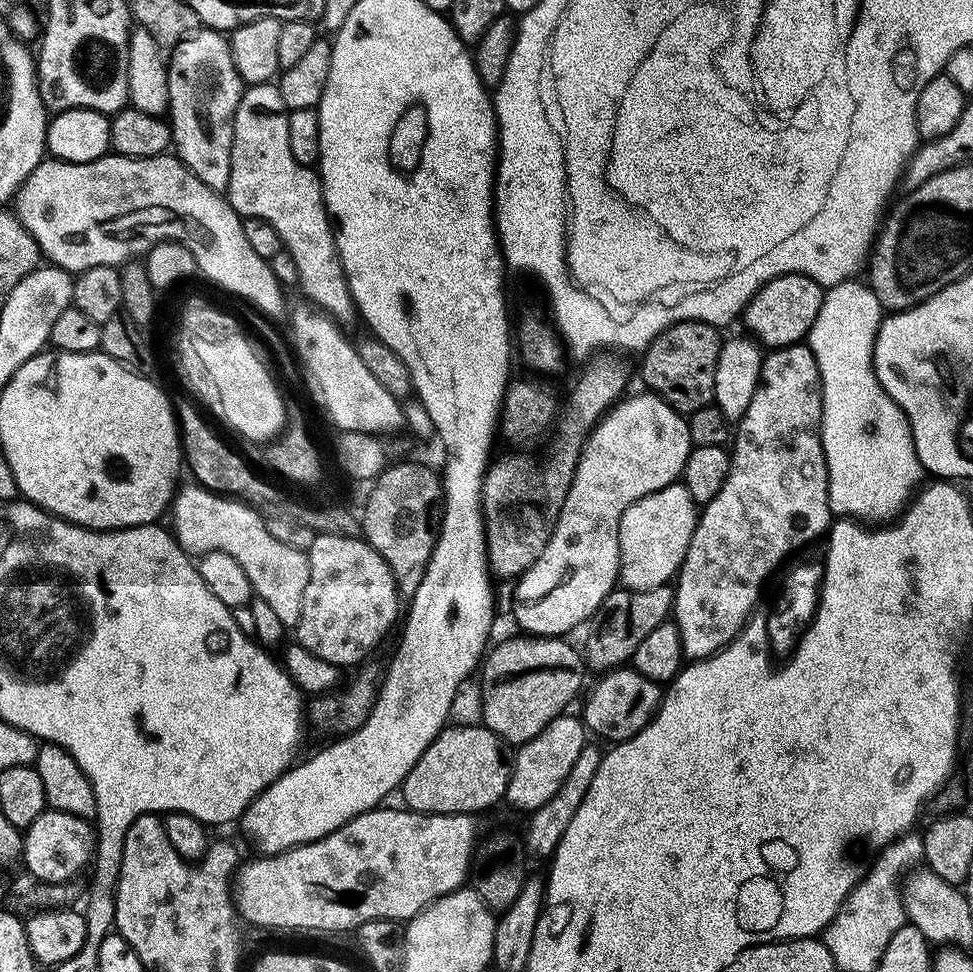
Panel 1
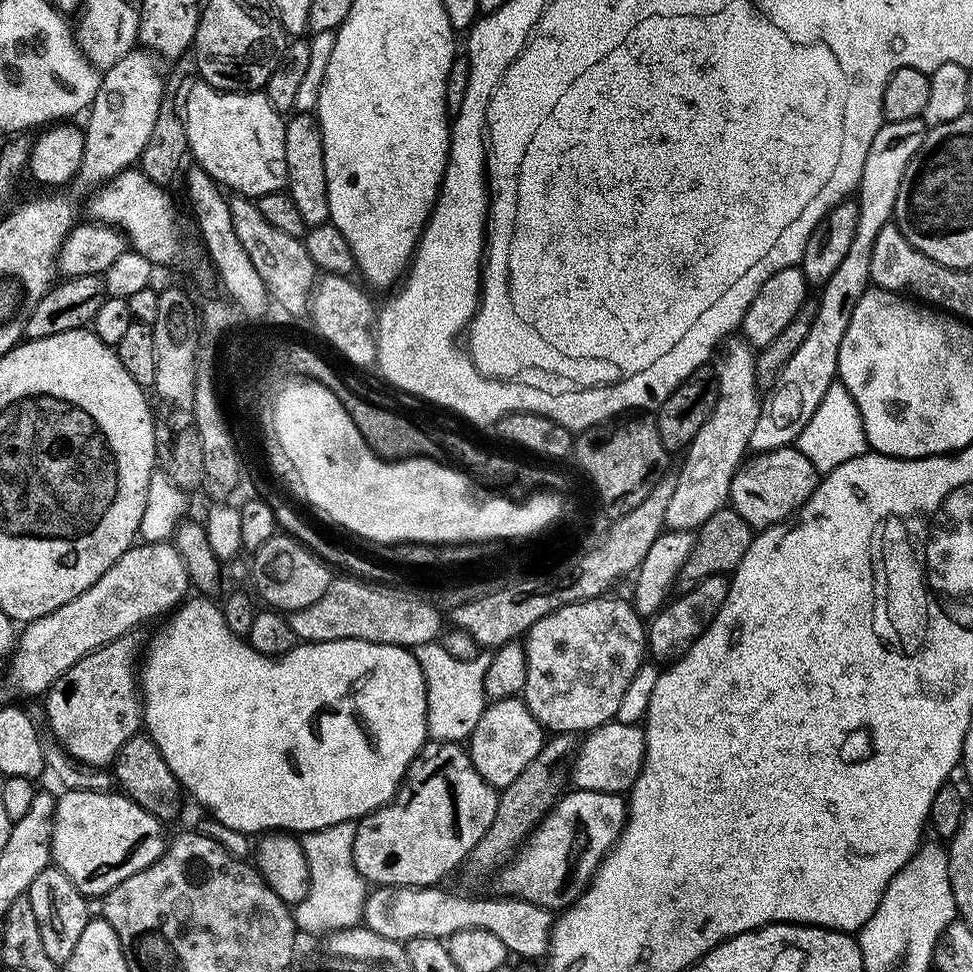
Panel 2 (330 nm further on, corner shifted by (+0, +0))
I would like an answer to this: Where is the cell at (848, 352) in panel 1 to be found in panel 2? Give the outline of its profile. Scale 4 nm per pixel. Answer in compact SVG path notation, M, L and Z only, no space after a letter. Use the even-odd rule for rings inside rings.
M837 382L830 386L830 390L826 390L818 410L814 410L814 418L806 422L806 430L802 430L795 447L806 454L806 458L810 458L820 474L832 472L842 466L842 462L850 462L850 458L858 458L869 451L862 414L844 384Z

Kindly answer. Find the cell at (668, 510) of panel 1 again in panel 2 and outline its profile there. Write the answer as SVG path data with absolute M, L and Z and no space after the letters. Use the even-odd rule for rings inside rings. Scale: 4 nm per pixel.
M743 338L729 339L727 344L719 353L720 365L714 368L718 380L716 405L683 453L684 465L678 469L678 490L674 490L670 506L666 506L664 523L674 532L699 529L710 514L728 504L732 475L749 451L750 434L754 422L758 422L762 396L756 387L756 352Z

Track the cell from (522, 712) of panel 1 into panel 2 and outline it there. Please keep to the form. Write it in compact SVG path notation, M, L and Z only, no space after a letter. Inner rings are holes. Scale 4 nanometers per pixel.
M504 697L491 701L484 709L466 741L466 751L479 776L493 788L502 790L538 756L545 739L545 729L530 714L523 699Z

